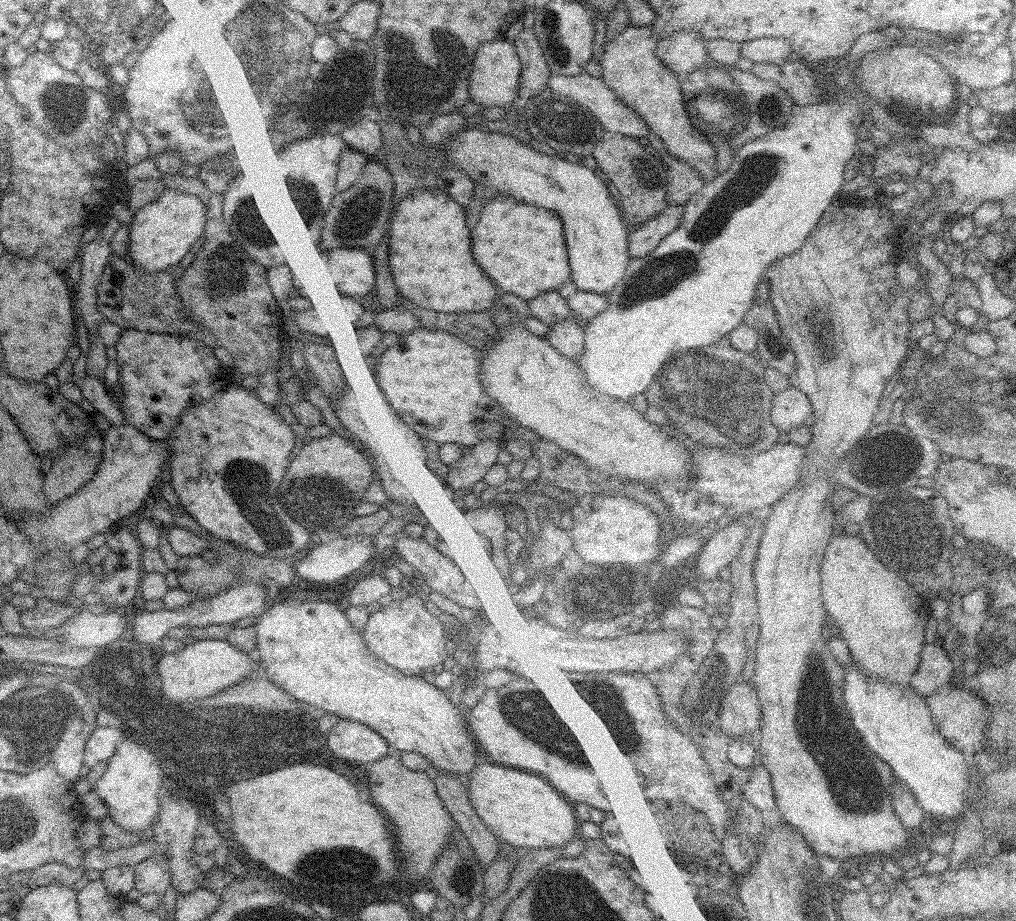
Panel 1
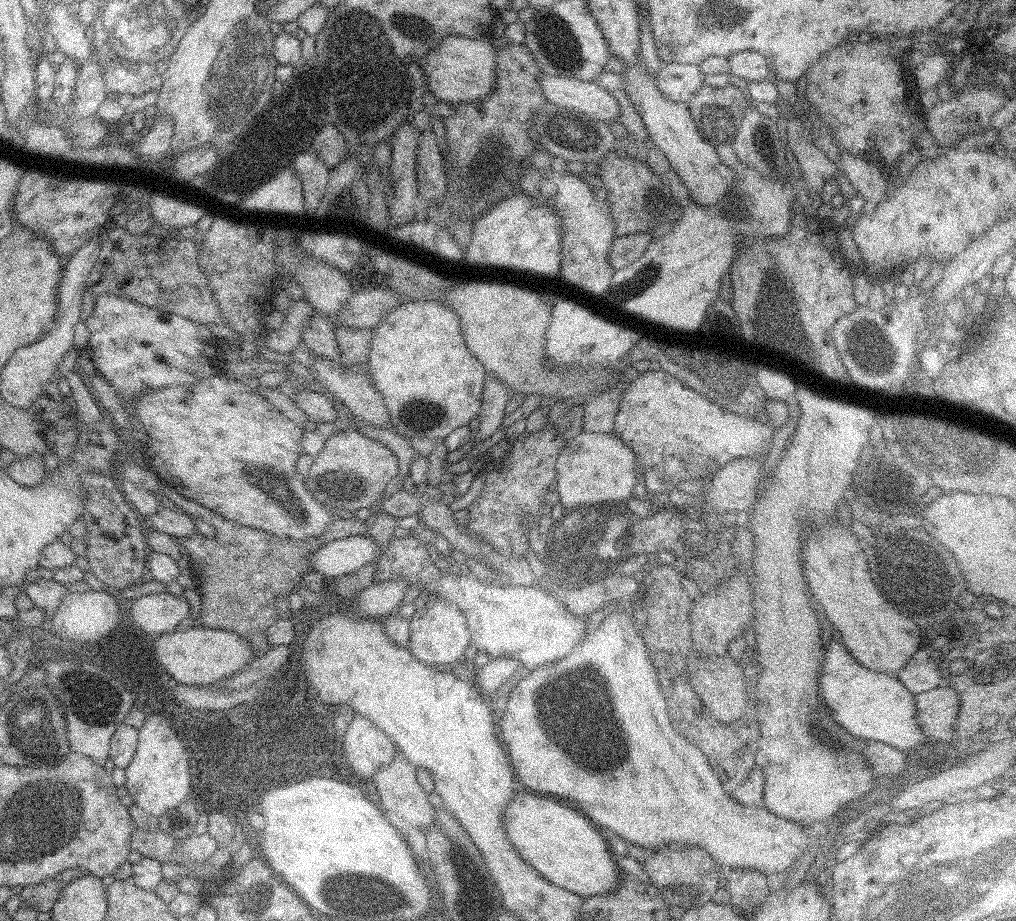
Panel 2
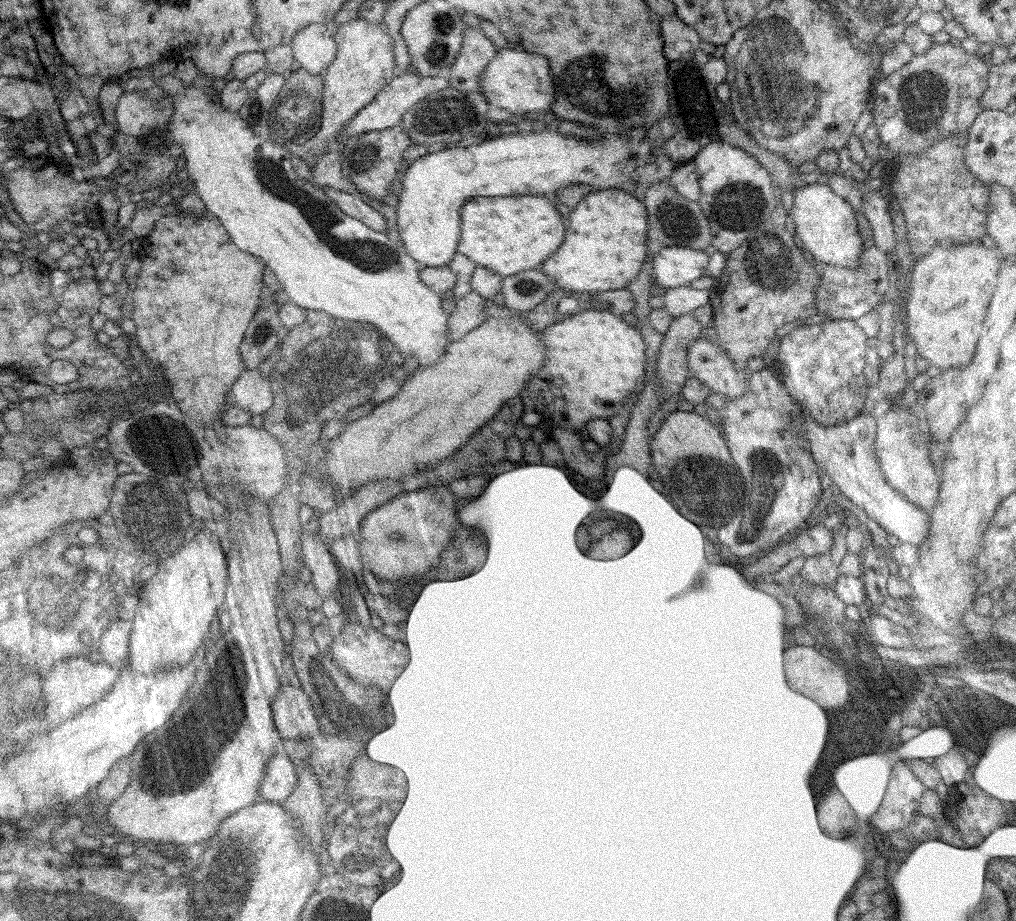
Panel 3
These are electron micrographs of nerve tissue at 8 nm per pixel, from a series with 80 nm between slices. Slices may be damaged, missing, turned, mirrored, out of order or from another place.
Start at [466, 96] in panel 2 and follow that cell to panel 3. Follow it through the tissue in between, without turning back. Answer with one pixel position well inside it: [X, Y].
[519, 83]

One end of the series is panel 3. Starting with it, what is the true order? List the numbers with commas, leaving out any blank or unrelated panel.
3, 1, 2

